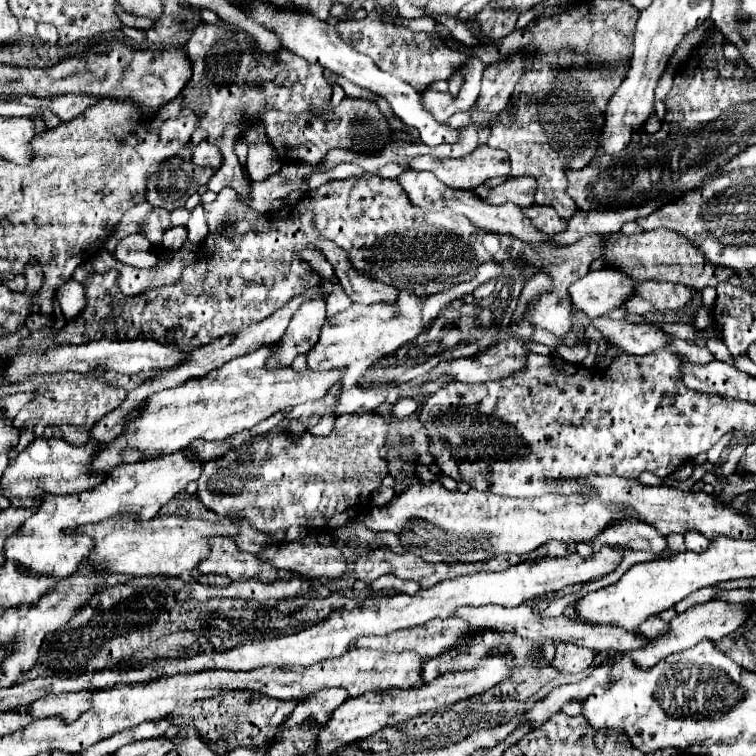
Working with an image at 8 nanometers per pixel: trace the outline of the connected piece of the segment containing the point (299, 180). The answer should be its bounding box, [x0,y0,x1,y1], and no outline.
[241,163,313,213]

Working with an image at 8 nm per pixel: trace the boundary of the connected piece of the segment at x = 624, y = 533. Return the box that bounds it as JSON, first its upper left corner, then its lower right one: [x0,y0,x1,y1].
[599,519,667,553]

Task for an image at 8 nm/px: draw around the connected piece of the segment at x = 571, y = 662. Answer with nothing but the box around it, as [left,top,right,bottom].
[553,643,599,673]

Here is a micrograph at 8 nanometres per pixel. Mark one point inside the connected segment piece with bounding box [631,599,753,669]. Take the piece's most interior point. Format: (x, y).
(713, 620)

